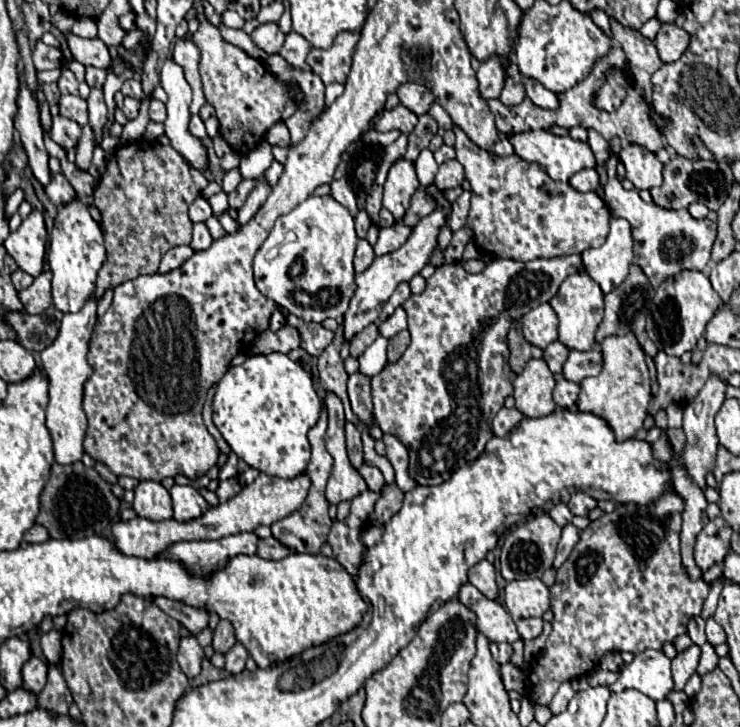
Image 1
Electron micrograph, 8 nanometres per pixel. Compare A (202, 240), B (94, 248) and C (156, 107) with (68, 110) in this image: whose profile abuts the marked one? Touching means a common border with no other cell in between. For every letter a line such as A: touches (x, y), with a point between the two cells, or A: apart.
A: apart
B: apart
C: apart

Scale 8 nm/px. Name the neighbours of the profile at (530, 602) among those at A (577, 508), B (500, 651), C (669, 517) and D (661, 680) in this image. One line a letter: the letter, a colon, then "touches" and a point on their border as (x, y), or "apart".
A: apart
B: apart
C: touches (550, 597)
D: apart

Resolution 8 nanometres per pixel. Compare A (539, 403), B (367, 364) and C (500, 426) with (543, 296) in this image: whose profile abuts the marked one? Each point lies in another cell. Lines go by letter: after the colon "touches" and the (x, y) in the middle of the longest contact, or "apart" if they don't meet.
A: touches (512, 385)
B: touches (380, 371)
C: touches (492, 420)

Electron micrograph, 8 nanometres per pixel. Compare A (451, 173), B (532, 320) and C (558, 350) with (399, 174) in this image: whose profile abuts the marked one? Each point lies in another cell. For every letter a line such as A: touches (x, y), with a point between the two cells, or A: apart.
A: apart
B: apart
C: apart

